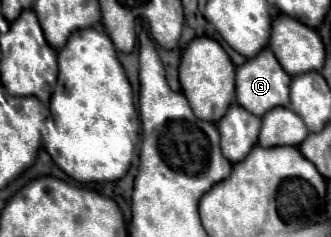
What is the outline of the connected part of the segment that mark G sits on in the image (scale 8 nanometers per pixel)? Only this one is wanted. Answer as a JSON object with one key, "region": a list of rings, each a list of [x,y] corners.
{"region":[[[263,48],[253,60],[237,68],[237,102],[263,116],[269,108],[289,104],[291,76],[281,68],[269,48]]]}

